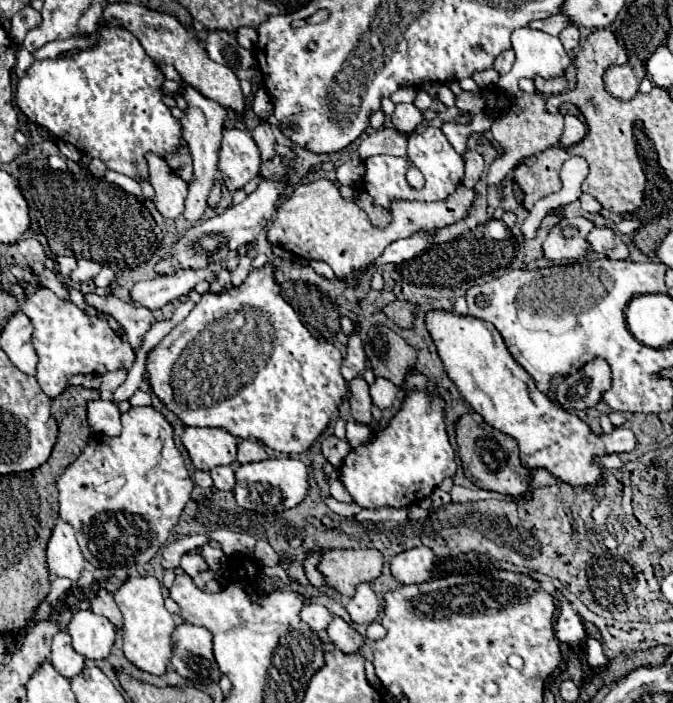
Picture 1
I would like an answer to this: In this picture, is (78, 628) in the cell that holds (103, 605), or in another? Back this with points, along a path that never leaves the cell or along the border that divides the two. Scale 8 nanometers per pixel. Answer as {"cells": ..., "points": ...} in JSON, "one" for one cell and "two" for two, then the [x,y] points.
{"cells":"two","points":[[91,609],[94,614],[104,616],[105,619],[110,620],[117,629]]}

